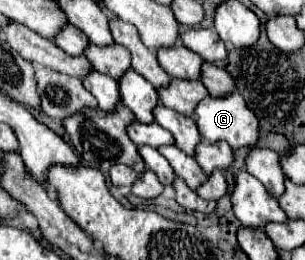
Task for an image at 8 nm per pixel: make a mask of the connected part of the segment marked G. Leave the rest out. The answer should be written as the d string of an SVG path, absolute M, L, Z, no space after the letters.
M233 93L229 97L223 99L215 99L215 97L207 97L203 99L197 109L195 109L195 123L199 127L199 133L205 141L209 143L219 143L219 141L227 141L229 147L233 151L241 149L241 147L255 147L257 141L261 139L261 131L259 131L259 119L257 115L249 109L247 101L239 95Z

